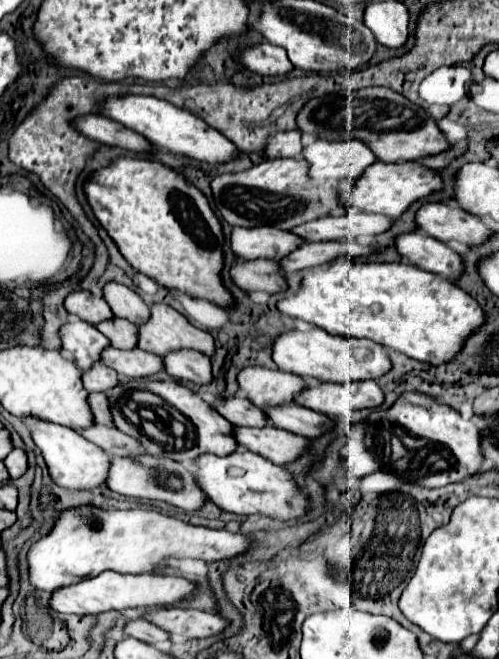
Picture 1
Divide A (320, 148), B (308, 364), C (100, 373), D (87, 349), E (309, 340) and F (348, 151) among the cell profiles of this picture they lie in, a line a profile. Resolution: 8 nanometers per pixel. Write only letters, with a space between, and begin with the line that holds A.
A F
B E
C
D

